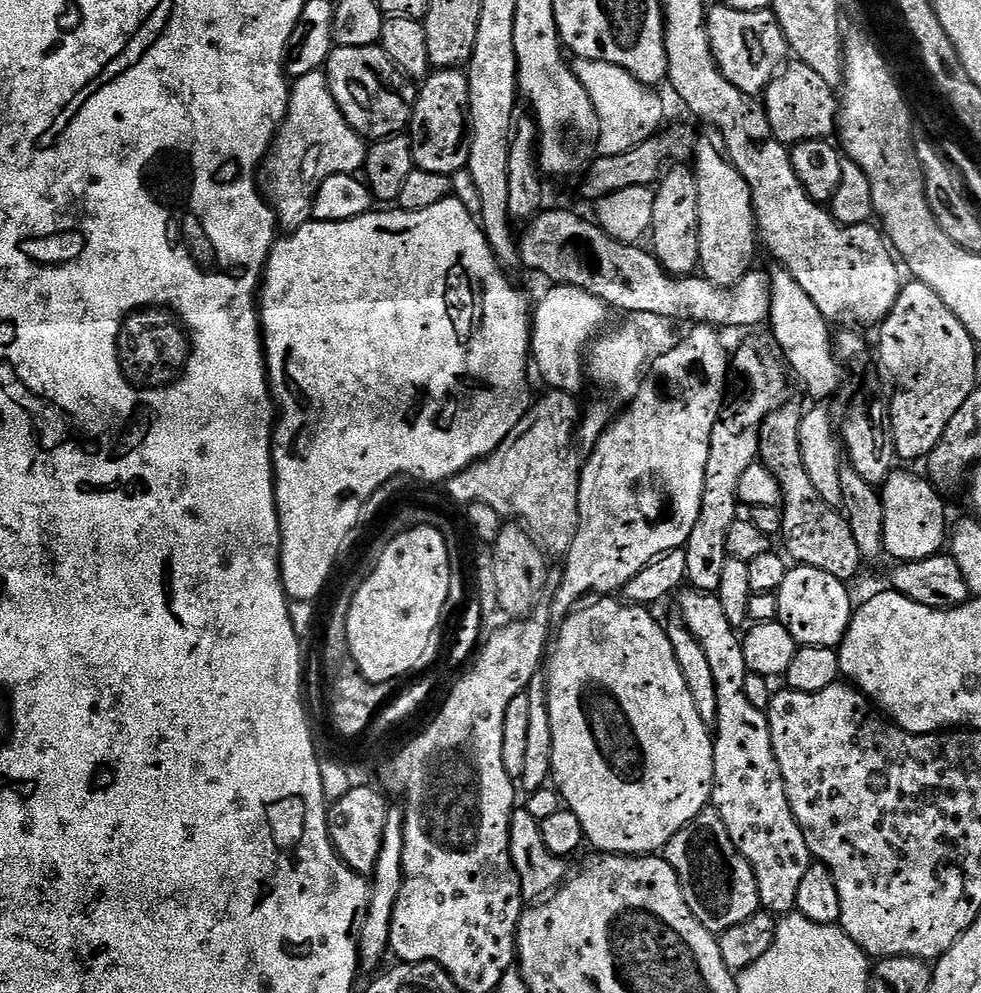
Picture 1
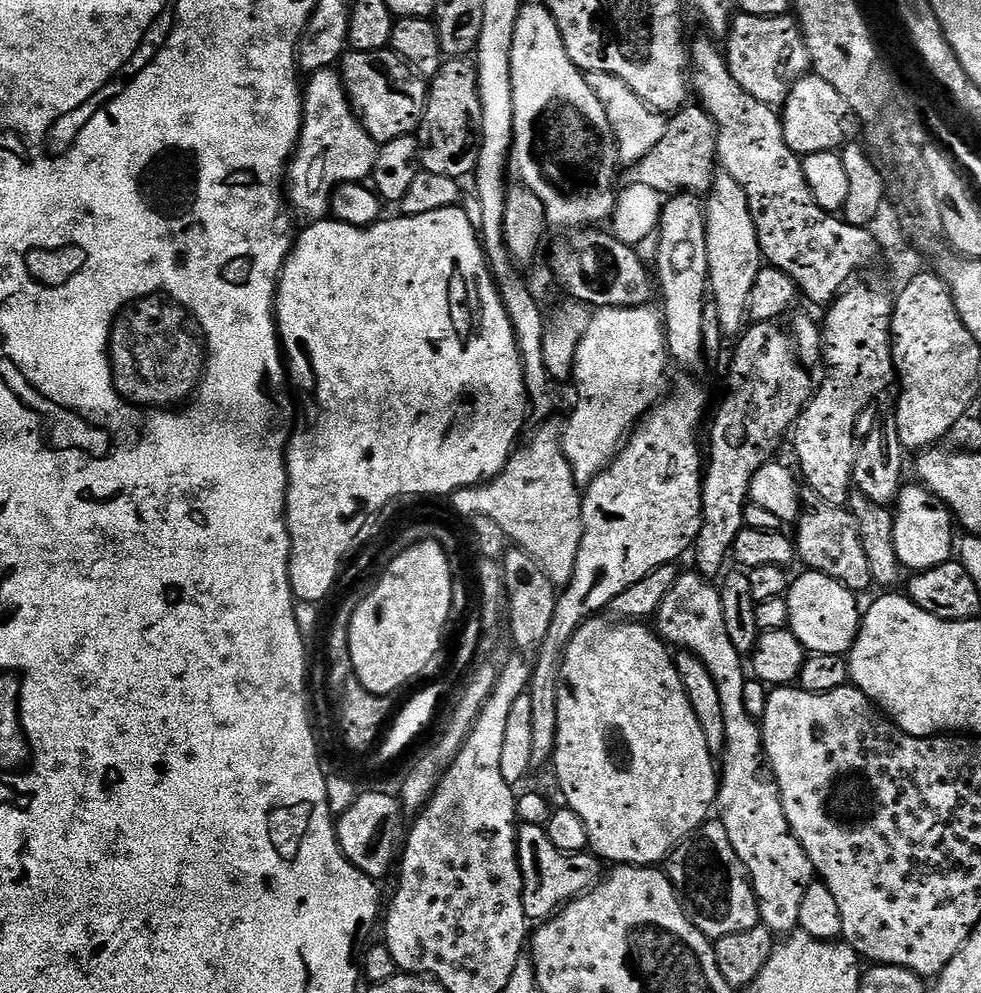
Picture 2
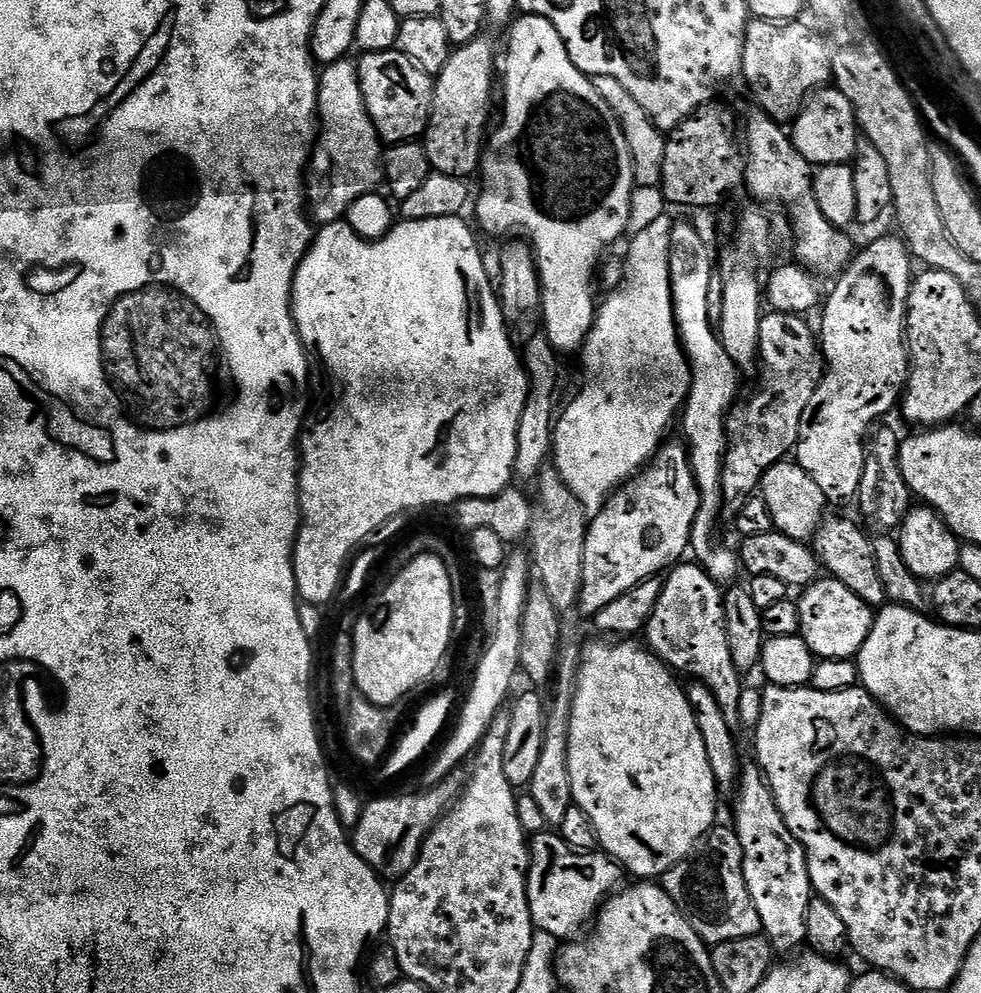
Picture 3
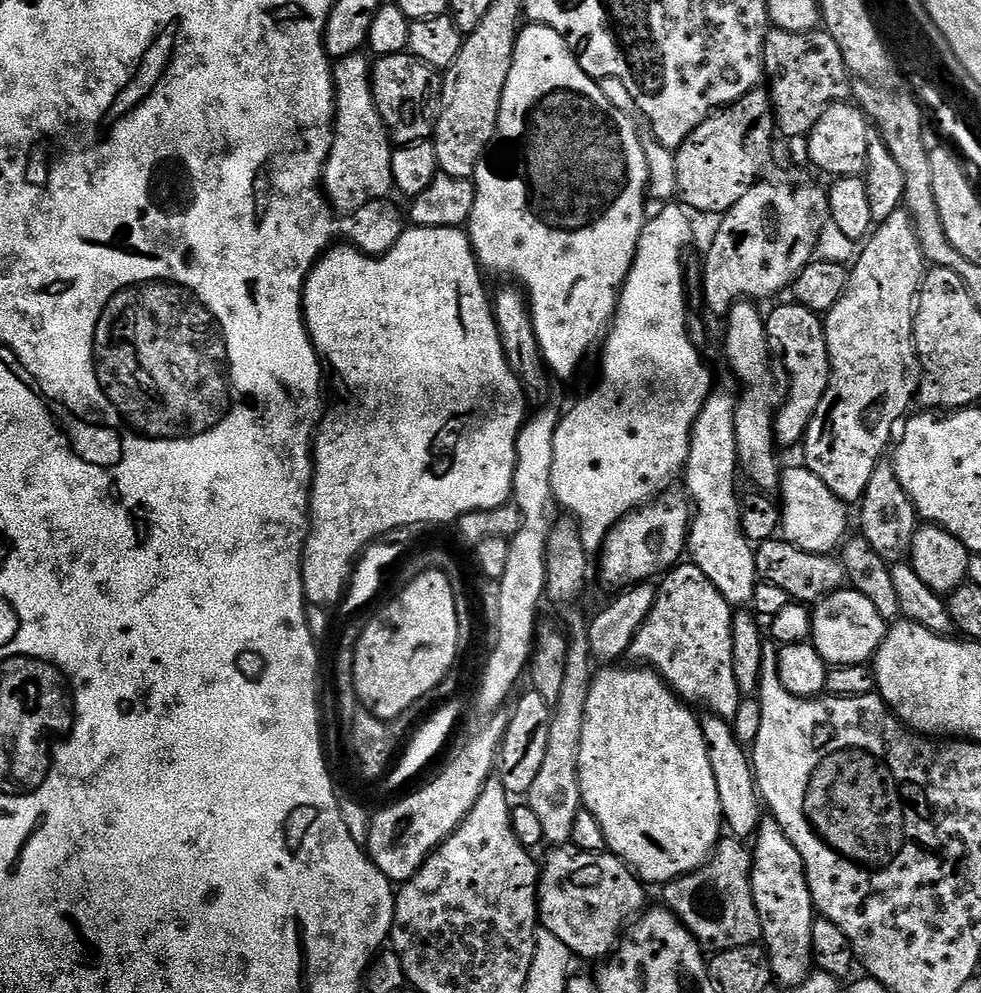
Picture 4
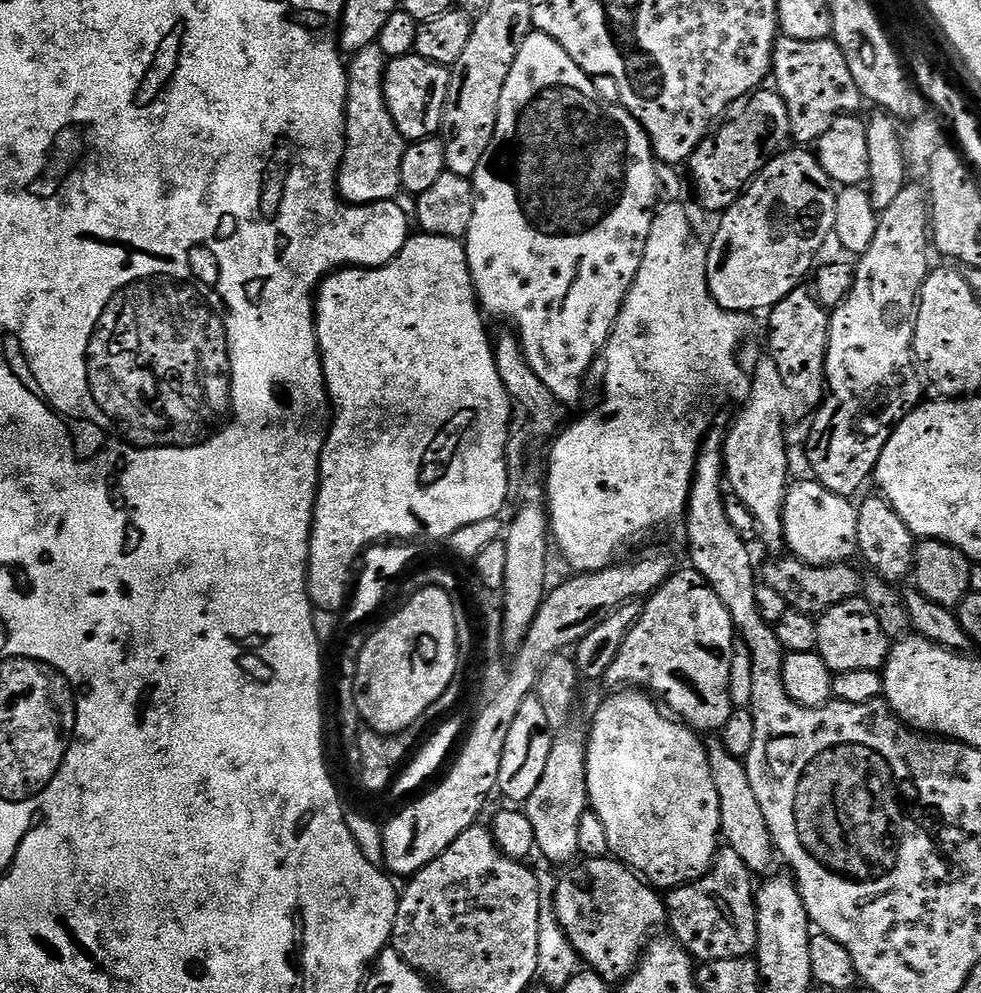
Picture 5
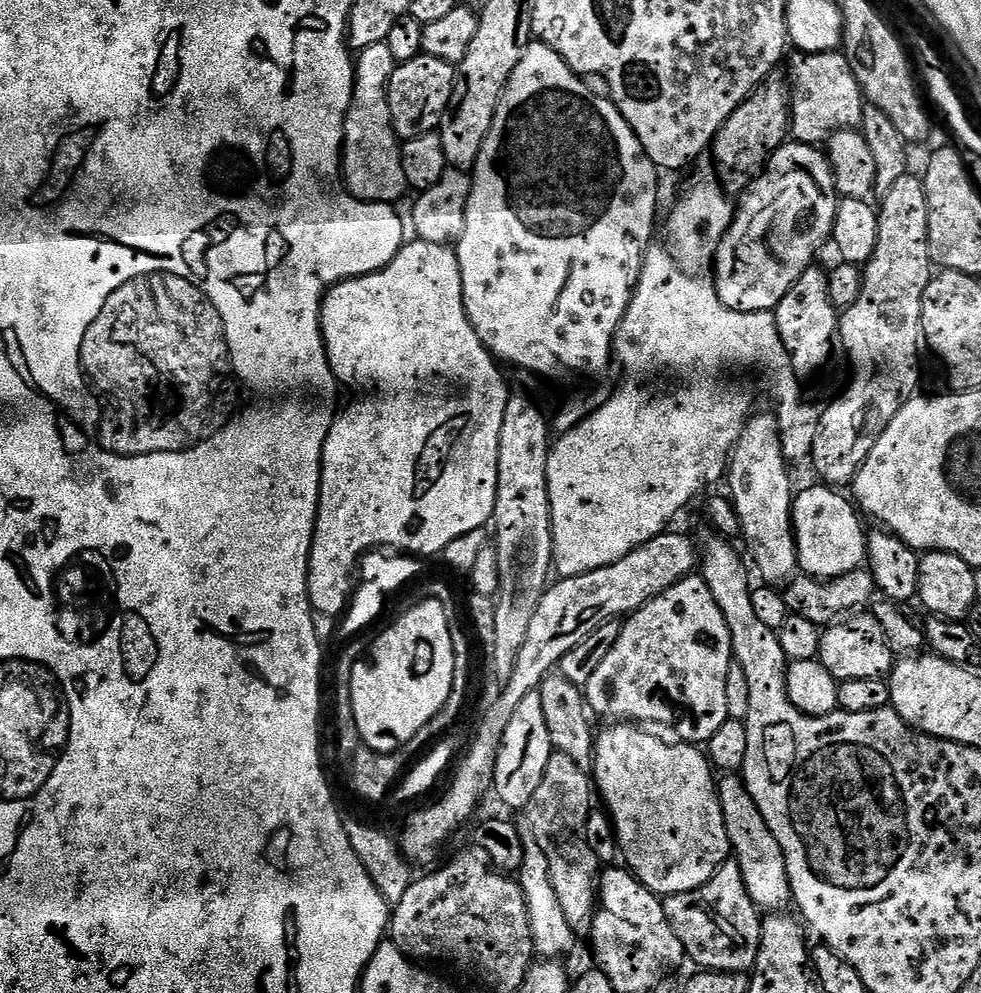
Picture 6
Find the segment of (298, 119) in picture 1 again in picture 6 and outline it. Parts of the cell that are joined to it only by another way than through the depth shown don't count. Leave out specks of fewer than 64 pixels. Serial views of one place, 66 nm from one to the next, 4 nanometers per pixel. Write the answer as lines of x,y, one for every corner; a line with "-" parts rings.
388,43
359,49
355,57
356,81
352,91
352,105
344,117
344,151
342,153
342,179
347,191
358,200
374,204
392,204
405,199
409,191
406,173
402,170
402,141
396,135
388,87
398,61
390,52

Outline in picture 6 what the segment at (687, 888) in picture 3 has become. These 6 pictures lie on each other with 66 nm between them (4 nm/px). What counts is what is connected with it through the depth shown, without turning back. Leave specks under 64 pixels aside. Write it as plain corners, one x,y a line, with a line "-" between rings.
729,858
698,890
674,894
664,900
670,930
682,942
685,957
710,972
743,972
755,968
760,945
761,913
750,898
742,870

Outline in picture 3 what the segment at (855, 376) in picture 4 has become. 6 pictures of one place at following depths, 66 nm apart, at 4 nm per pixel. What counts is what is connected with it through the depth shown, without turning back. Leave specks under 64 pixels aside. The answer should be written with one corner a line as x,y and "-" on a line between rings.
899,235
880,236
853,255
851,264
839,273
837,280
840,281
823,301
824,317
820,320
820,328
818,326
818,344
826,371
802,414
794,460
810,474
810,478
814,478
829,505
848,504
851,500
853,503
859,497
866,455
864,439
872,428
872,412
888,412
901,403
910,371
906,325
908,295
914,279
912,265
914,260
908,245

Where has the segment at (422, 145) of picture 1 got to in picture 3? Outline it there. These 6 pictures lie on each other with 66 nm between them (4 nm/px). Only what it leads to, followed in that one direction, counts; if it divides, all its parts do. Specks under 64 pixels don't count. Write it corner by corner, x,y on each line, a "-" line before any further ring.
482,34
469,44
461,44
435,77
432,116
424,131
422,143
431,171
472,178
477,175
480,157
484,155
489,135
488,115
492,112
492,75
498,72
496,48

